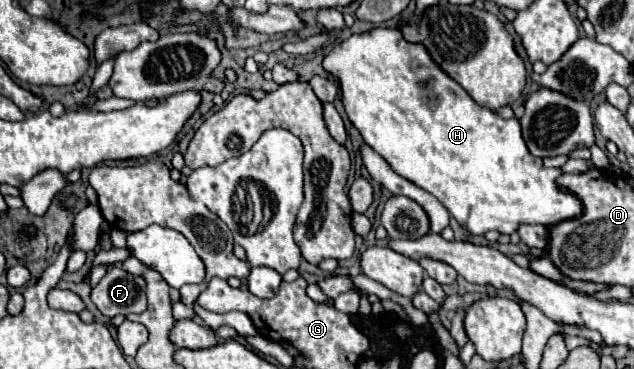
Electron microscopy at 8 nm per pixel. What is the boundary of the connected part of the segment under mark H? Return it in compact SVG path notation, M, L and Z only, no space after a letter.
M374 28L370 34L368 32L366 34L352 34L348 40L334 46L334 50L324 58L324 68L338 78L338 82L342 86L342 104L344 104L344 110L348 114L348 120L358 128L364 142L368 146L372 146L380 156L384 156L384 160L388 160L388 164L392 166L394 172L398 172L406 180L414 182L416 186L420 186L426 192L430 192L432 196L436 196L448 208L448 212L456 218L456 222L460 226L464 226L470 234L486 234L488 230L496 230L500 234L512 234L512 232L518 230L520 224L542 224L542 226L552 228L554 224L558 224L562 220L578 218L582 214L582 202L572 192L560 190L560 186L556 184L556 178L562 174L562 170L560 168L546 168L542 164L542 158L536 158L536 156L530 154L530 150L524 144L522 132L520 132L520 122L516 118L506 120L506 118L498 116L496 112L478 106L464 92L464 88L460 88L460 84L456 84L448 74L440 72L440 68L436 68L436 64L432 64L430 54L424 52L424 48L420 48L420 44L408 44L402 38L400 30L396 30L396 28Z

